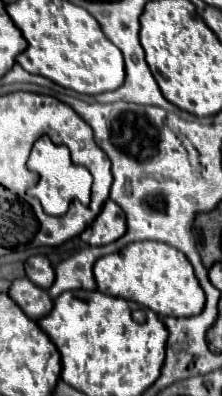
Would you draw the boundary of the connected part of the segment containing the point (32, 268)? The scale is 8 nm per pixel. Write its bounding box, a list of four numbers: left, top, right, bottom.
[26,256,54,288]

